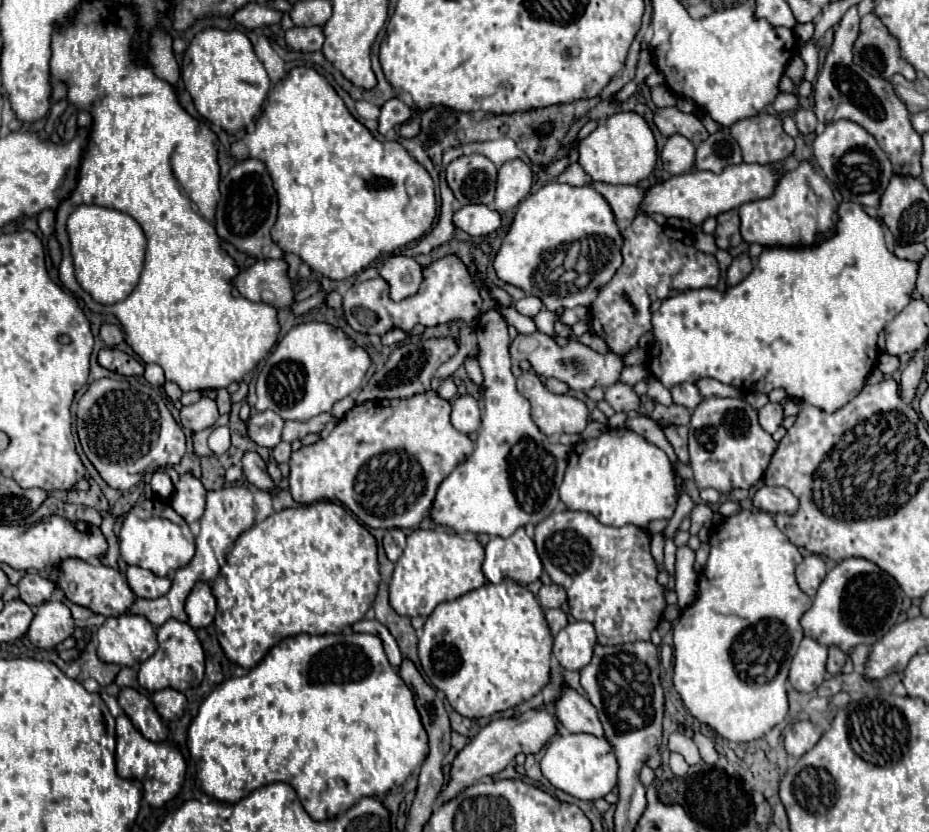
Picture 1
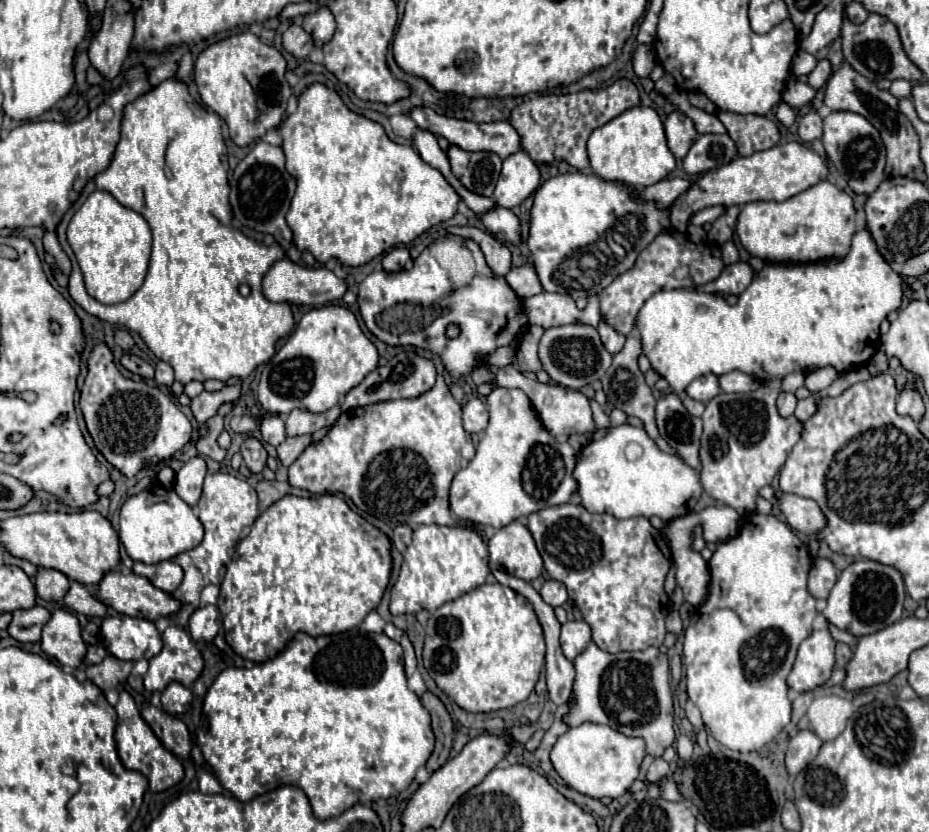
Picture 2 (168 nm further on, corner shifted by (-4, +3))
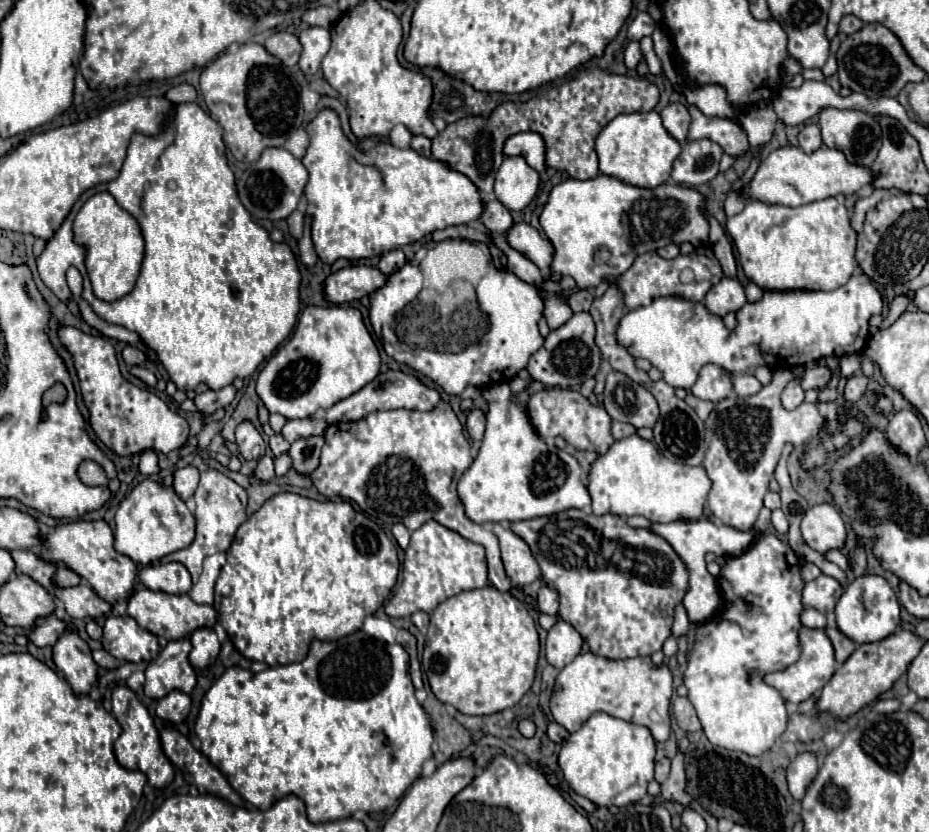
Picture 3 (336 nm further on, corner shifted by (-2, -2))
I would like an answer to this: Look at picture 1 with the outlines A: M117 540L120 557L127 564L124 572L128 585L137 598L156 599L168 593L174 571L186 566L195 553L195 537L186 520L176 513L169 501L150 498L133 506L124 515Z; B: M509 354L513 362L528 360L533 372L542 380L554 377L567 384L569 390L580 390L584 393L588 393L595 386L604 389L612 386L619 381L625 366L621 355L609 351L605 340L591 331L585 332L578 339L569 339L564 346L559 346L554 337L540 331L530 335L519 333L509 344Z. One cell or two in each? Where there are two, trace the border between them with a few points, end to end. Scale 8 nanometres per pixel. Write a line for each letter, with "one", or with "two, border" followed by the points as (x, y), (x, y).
A: two, border (127, 565), (139, 565), (153, 571), (157, 575), (170, 576)
B: two, border (576, 339), (598, 352), (609, 351)

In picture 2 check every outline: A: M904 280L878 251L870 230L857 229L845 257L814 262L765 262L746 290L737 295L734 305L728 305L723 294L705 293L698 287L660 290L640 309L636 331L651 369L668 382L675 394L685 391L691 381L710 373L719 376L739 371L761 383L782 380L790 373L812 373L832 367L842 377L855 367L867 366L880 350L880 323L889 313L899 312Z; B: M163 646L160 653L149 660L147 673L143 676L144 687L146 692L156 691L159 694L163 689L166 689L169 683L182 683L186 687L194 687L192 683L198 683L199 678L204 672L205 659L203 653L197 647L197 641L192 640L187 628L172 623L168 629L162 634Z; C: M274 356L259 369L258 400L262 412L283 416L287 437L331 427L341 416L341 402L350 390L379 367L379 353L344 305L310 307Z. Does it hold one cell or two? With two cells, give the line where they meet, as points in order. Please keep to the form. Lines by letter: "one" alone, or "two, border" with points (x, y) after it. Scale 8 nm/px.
A: one
B: one
C: two, border (340, 404), (335, 404), (322, 412), (309, 412), (302, 408), (295, 408), (284, 417)

